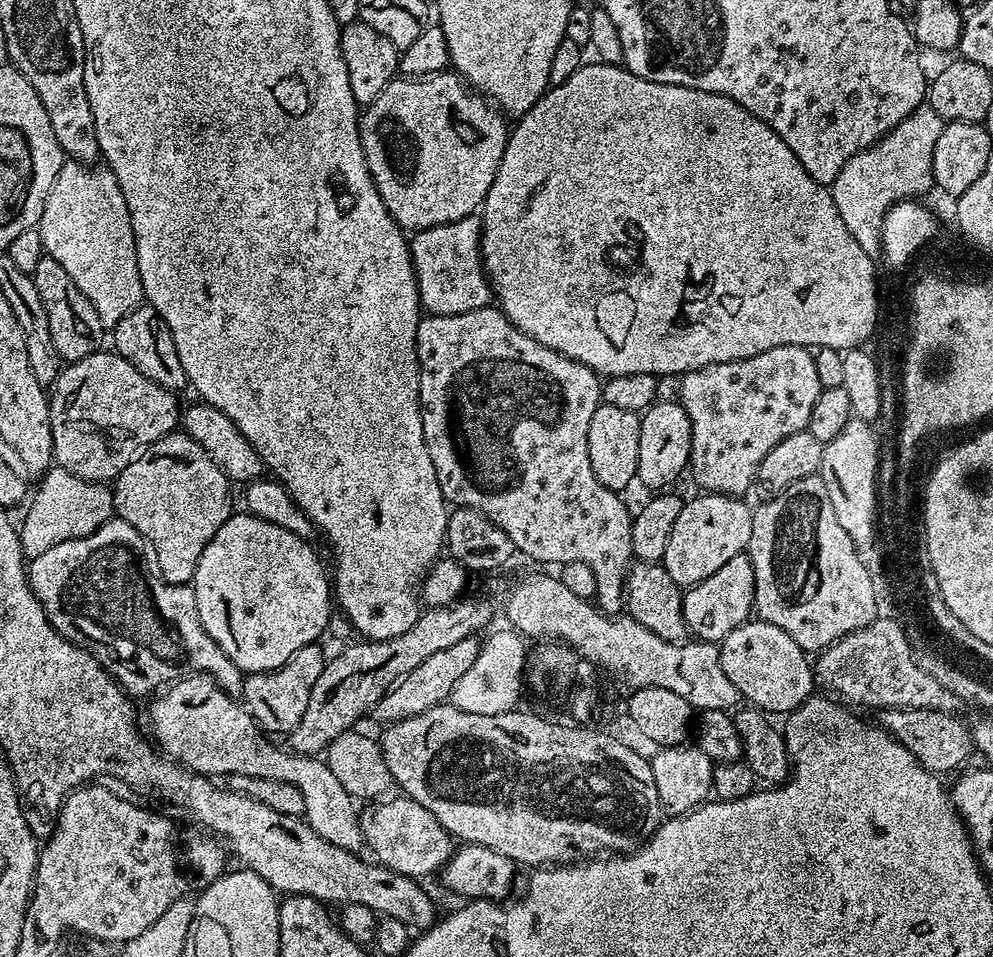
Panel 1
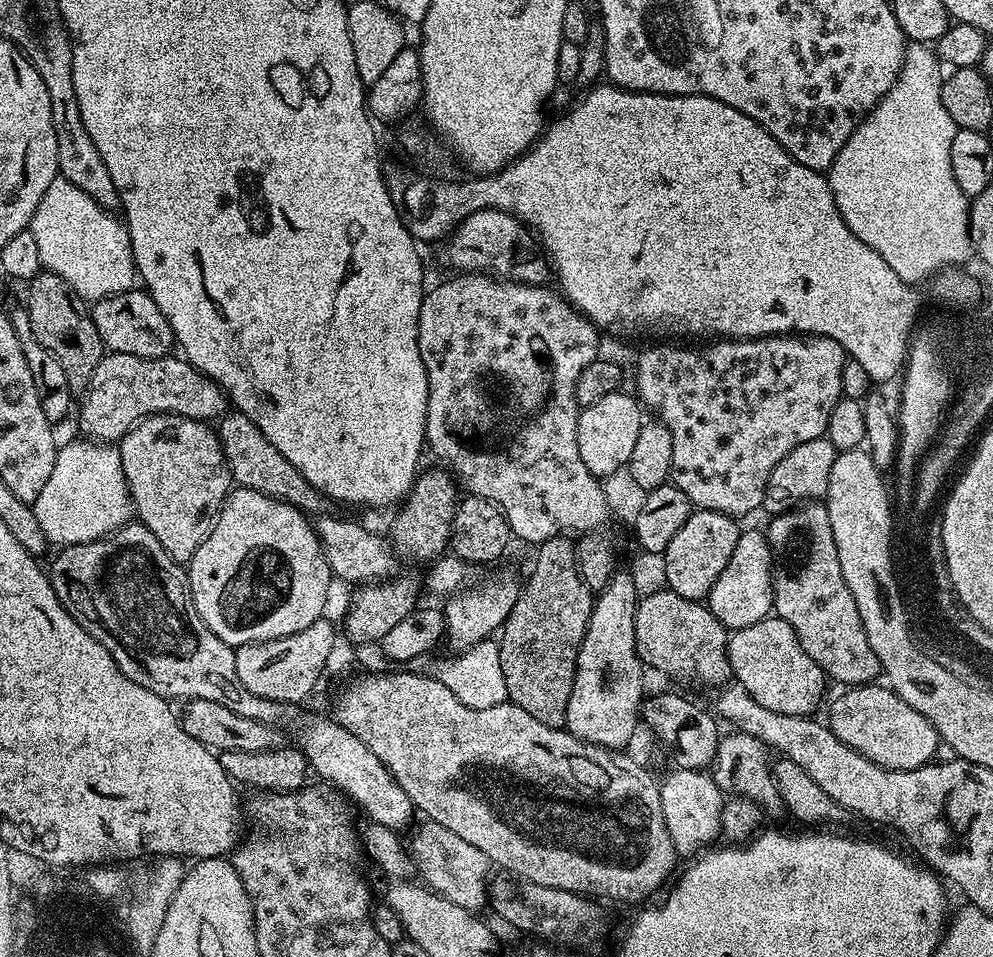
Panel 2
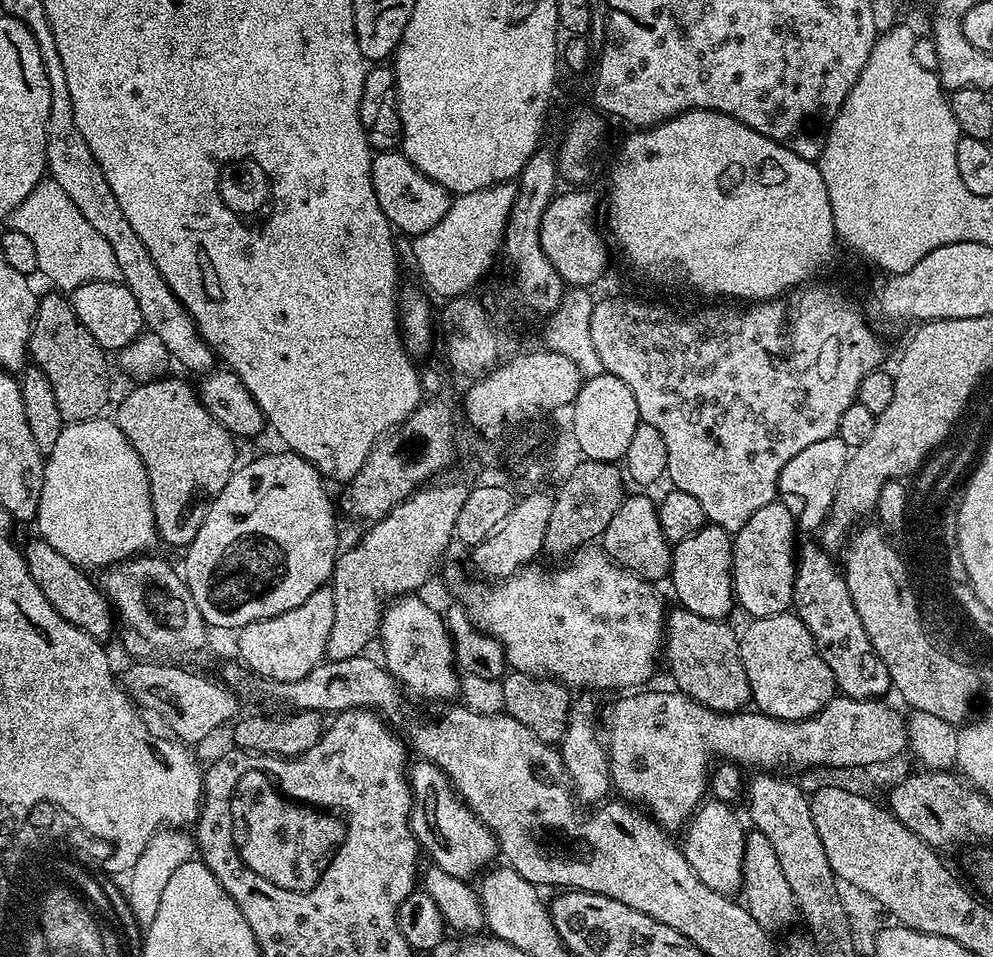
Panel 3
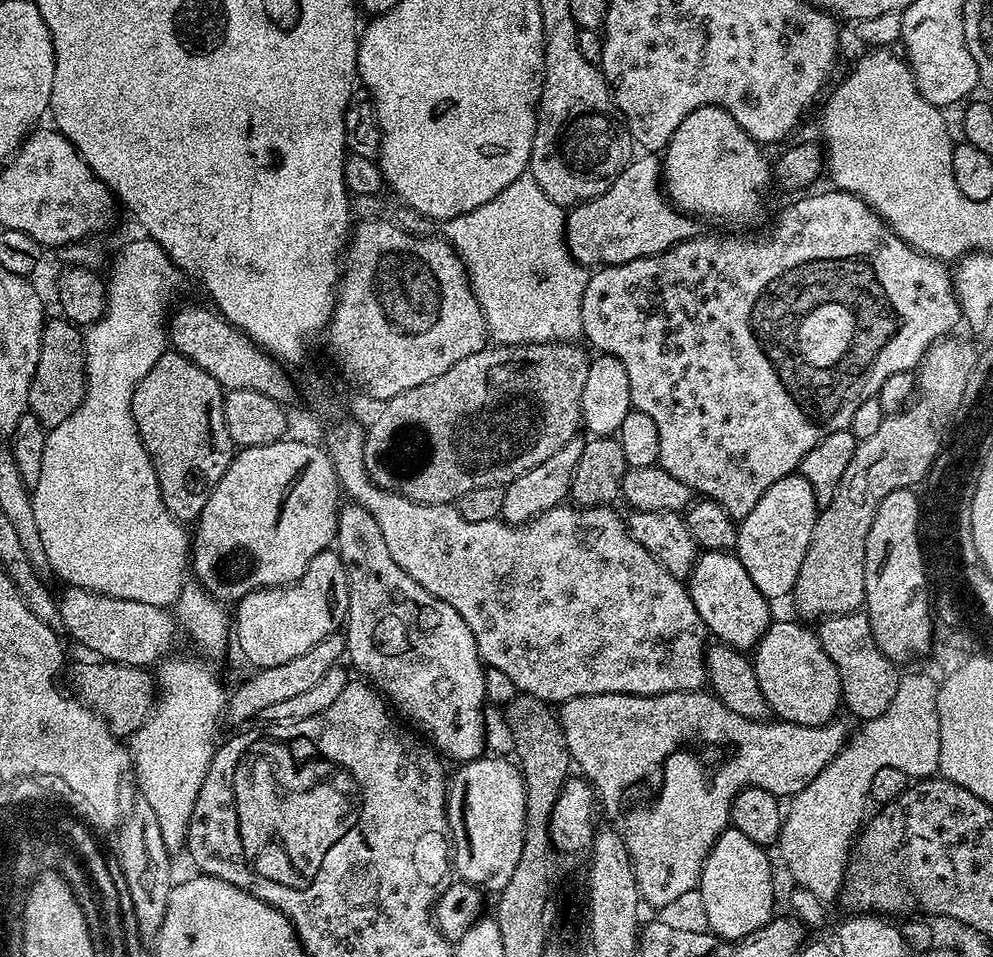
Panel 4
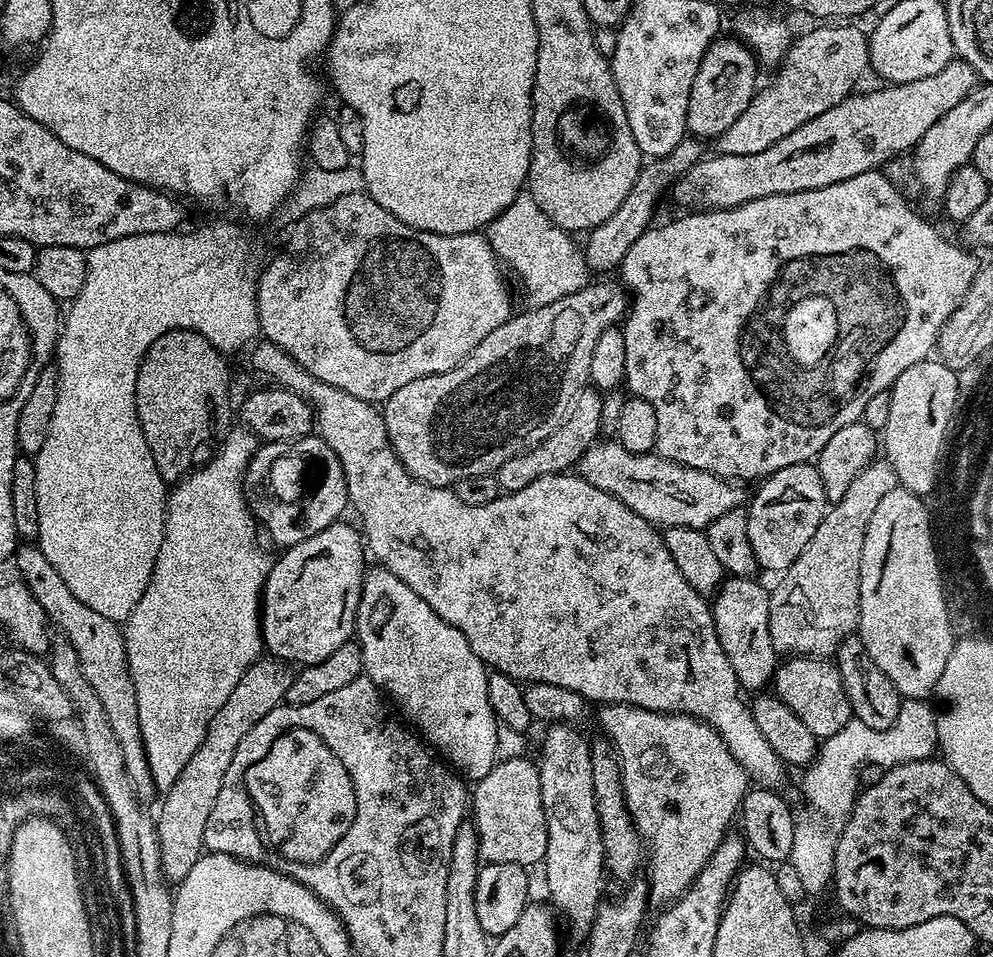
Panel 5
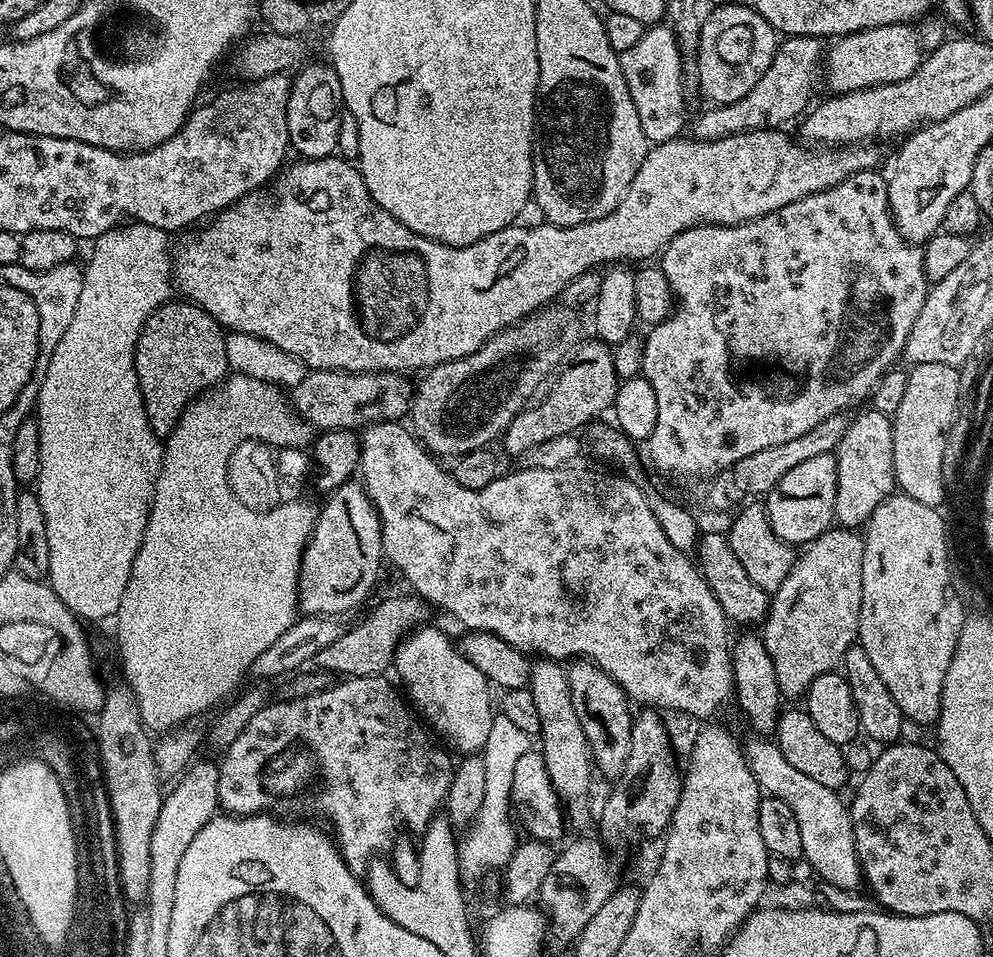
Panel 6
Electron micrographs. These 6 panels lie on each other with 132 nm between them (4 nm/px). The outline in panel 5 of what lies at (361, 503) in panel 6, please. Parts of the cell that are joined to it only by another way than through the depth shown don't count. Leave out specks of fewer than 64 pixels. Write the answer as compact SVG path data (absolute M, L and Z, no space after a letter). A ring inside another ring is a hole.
M337 522L326 526L326 530L298 542L293 548L283 549L280 555L284 556L275 557L264 583L260 613L264 646L273 657L291 658L300 666L316 664L322 658L334 654L338 646L353 639L356 630L356 611L366 573L366 544L362 539L361 529L355 523L344 523Z

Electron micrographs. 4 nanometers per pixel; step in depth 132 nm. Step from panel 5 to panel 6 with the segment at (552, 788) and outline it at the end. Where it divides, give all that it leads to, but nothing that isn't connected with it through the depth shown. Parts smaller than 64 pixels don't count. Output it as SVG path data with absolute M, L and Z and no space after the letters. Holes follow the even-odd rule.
M540 658L532 664L527 690L533 696L534 708L538 714L540 731L539 747L544 753L546 770L550 774L550 782L560 793L566 805L566 820L569 825L584 828L588 819L593 819L592 800L588 791L592 788L594 765L592 754L588 750L586 734L582 734L582 726L578 722L578 714L574 714L574 702L570 702L570 686L568 673L563 663Z

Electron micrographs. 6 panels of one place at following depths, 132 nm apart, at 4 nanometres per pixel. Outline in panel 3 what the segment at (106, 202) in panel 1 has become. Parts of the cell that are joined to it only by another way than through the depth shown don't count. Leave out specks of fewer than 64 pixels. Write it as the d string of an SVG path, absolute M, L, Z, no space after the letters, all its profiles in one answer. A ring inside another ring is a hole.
M51 178L40 180L38 186L34 186L34 190L30 190L27 198L16 207L15 215L14 226L18 234L26 234L26 238L30 238L37 254L36 272L44 275L52 283L53 289L70 294L78 286L86 286L86 282L117 282L120 280L118 262L114 259L114 250L110 242L106 242L106 238L102 238L102 234L98 234L98 230L94 230L94 226L86 222L86 214L82 214L78 211L78 206L70 202L66 190L62 190L58 182L54 182Z

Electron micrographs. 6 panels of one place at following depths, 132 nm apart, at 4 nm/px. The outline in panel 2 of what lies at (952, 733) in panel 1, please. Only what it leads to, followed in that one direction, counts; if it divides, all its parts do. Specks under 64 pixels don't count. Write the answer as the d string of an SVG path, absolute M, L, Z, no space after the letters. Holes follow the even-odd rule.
M873 682L871 684L857 684L849 687L832 705L828 708L827 723L846 746L850 746L858 754L870 758L883 768L890 770L914 770L921 768L923 764L933 763L937 759L936 751L942 748L942 741L935 730L935 726L926 717L914 710L913 706L908 706L898 694L883 683Z

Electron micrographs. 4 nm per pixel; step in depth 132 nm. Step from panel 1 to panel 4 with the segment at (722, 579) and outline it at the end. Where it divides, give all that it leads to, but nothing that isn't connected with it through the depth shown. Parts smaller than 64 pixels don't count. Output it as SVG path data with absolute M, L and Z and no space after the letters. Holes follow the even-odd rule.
M799 474L786 478L778 478L758 498L758 503L750 514L739 521L736 534L734 555L746 566L746 574L750 574L750 582L762 590L769 601L776 602L779 596L793 591L798 578L798 570L802 570L802 558L806 558L806 550L810 546L812 531L816 525L818 509L814 490L810 490L810 482Z

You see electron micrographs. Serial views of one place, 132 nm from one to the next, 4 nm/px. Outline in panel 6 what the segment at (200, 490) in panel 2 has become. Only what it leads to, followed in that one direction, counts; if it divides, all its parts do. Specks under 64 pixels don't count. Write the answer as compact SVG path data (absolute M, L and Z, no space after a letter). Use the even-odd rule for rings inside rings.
M184 298L169 299L150 314L136 343L134 366L146 418L156 436L170 435L189 404L229 375L225 335L225 329L206 309Z

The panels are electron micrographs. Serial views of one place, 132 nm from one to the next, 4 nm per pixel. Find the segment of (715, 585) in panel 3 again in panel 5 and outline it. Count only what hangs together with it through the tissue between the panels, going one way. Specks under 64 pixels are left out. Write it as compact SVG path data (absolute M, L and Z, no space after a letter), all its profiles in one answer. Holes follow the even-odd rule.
M747 576L725 579L710 604L714 626L718 630L718 642L722 642L722 650L726 658L730 658L730 666L734 666L734 674L744 690L767 689L764 687L767 684L769 687L778 667L778 653L770 638L770 592L758 581Z

